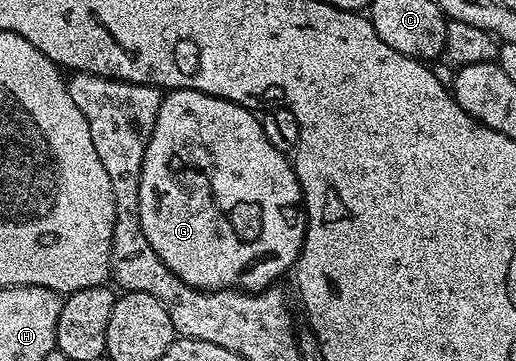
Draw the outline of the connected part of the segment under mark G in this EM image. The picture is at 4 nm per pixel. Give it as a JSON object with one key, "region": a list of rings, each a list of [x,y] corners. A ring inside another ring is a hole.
{"region":[[[171,89],[163,95],[157,113],[157,121],[153,125],[153,133],[149,137],[149,145],[145,149],[145,161],[141,165],[141,185],[139,186],[139,220],[141,229],[145,233],[145,241],[149,241],[149,245],[153,245],[153,253],[157,253],[157,257],[161,257],[161,261],[165,261],[165,265],[169,265],[173,274],[181,277],[181,281],[185,281],[185,285],[196,287],[202,291],[229,291],[232,289],[248,293],[266,291],[272,285],[278,284],[275,282],[287,270],[288,274],[298,264],[299,254],[303,248],[303,238],[307,232],[307,213],[303,208],[303,190],[299,184],[299,178],[295,175],[292,160],[284,152],[273,149],[273,145],[269,145],[269,141],[259,139],[259,135],[251,135],[251,147],[243,147],[243,155],[235,155],[235,171],[247,171],[247,175],[239,175],[239,187],[243,187],[243,191],[231,191],[231,203],[227,203],[227,207],[235,207],[235,199],[239,199],[239,203],[243,203],[243,207],[247,207],[247,211],[191,211],[191,203],[187,203],[187,195],[191,195],[191,163],[195,163],[195,167],[199,167],[199,171],[211,171],[211,175],[215,175],[215,171],[223,171],[223,163],[219,163],[219,159],[215,159],[215,131],[259,131],[261,129],[259,119],[251,115],[254,114],[246,107],[239,107],[236,103],[230,103],[200,91]],[[255,207],[283,207],[283,211],[255,211]]]}

